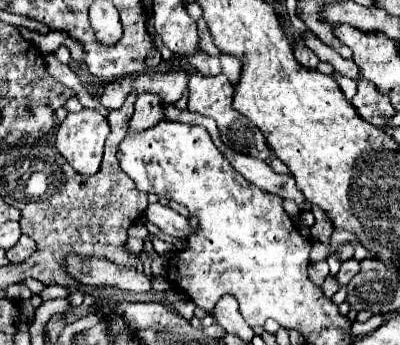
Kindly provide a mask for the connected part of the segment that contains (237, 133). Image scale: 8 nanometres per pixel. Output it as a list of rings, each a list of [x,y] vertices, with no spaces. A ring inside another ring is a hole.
[[[190,73],[190,81],[188,81],[188,111],[212,117],[216,121],[220,133],[224,135],[224,139],[226,139],[226,133],[228,133],[230,143],[228,141],[224,141],[224,143],[230,145],[234,151],[246,153],[246,155],[256,157],[260,161],[268,161],[270,159],[270,147],[266,145],[264,135],[242,113],[236,113],[236,109],[232,107],[232,93],[234,93],[232,83],[224,75],[210,77],[210,75],[202,75],[202,73]]]

